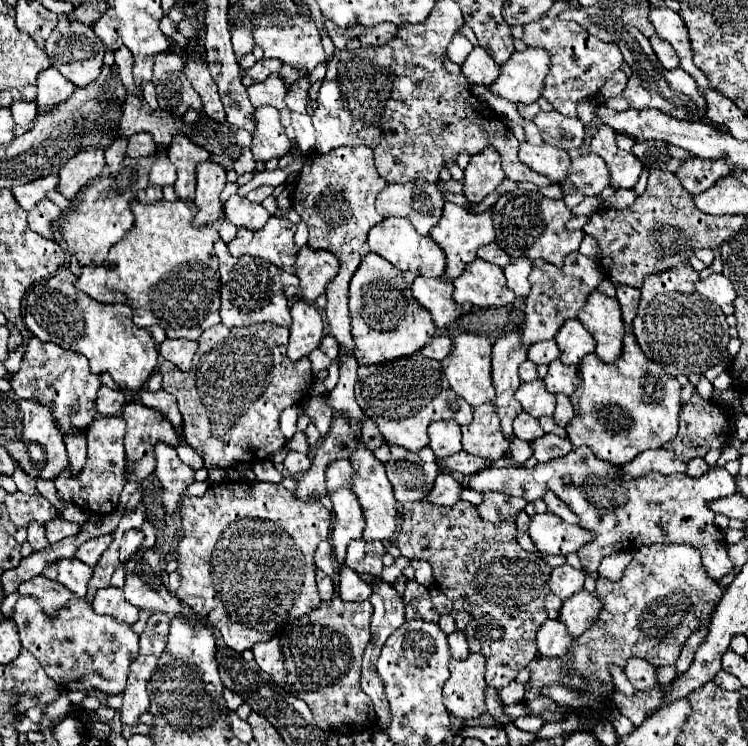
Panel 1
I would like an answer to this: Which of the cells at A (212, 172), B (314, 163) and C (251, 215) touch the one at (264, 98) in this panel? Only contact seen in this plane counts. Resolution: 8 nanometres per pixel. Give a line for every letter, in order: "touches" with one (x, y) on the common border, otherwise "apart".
A: apart
B: apart
C: apart

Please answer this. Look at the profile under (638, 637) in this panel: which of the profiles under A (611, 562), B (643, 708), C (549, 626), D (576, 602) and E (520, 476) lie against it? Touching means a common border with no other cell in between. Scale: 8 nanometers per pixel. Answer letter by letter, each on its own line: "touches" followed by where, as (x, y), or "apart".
A: touches (621, 574)
B: touches (611, 696)
C: touches (560, 657)
D: touches (597, 616)
E: touches (685, 545)

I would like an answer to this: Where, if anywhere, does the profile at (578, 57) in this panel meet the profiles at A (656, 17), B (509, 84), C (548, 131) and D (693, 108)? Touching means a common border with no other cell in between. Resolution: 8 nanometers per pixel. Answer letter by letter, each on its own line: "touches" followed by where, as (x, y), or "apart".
A: apart
B: touches (550, 64)
C: touches (565, 115)
D: touches (599, 38)

